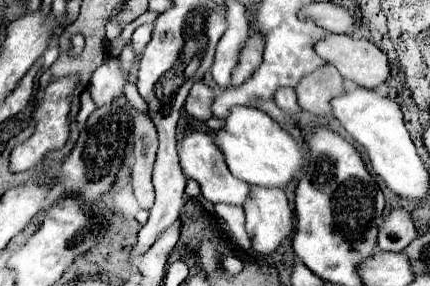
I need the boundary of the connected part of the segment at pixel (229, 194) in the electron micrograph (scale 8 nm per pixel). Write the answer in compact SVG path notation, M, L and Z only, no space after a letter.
M192 131L188 135L184 135L184 139L178 143L178 157L180 157L180 167L182 173L188 179L198 181L204 199L208 199L210 203L232 203L232 205L242 205L250 185L244 181L238 181L228 169L226 163L222 161L222 153L218 153L218 147L212 143L212 135L204 133L204 131Z

